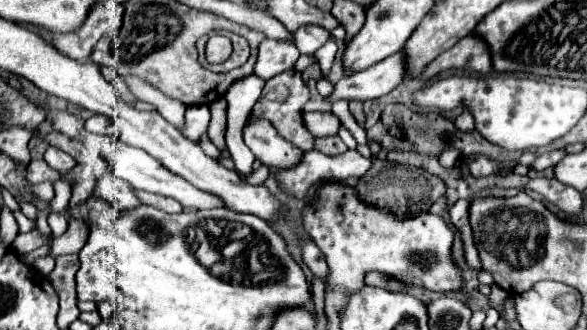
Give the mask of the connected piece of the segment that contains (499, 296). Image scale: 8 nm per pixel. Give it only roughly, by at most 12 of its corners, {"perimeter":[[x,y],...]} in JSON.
{"perimeter":[[492,284],[490,304],[498,312],[502,310],[502,302],[508,296],[502,288]]}

